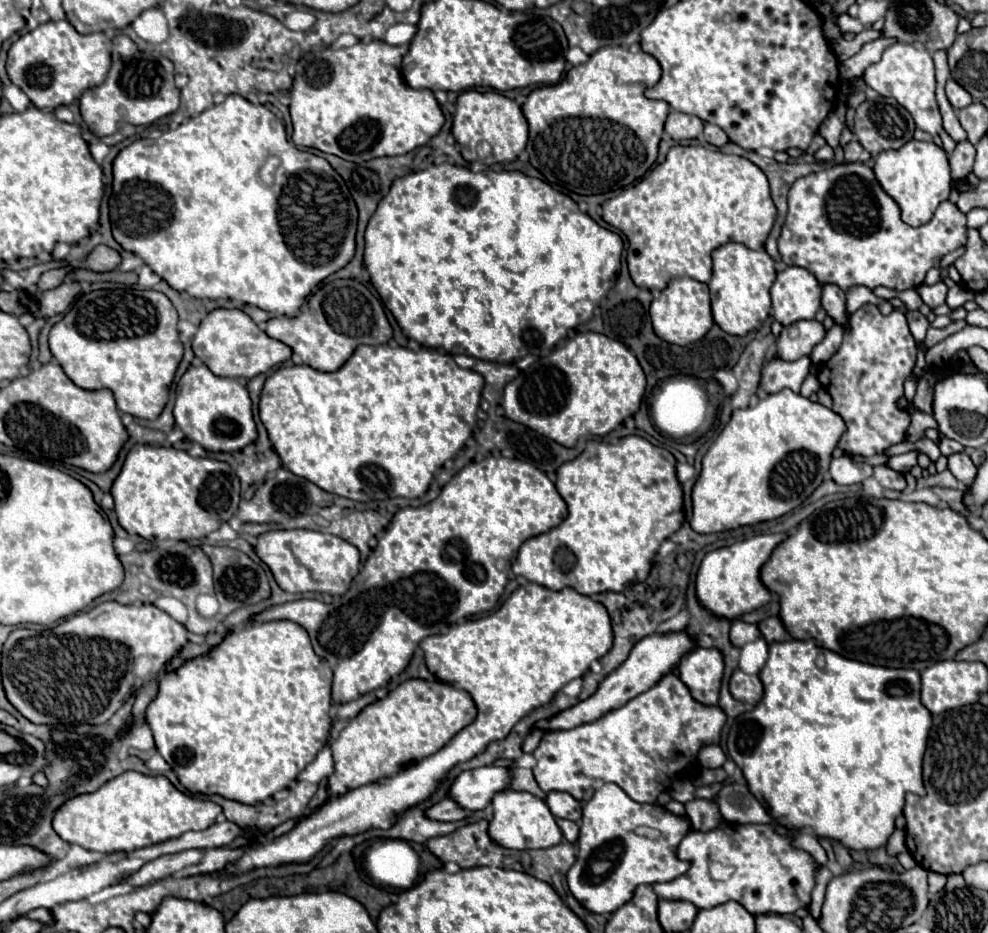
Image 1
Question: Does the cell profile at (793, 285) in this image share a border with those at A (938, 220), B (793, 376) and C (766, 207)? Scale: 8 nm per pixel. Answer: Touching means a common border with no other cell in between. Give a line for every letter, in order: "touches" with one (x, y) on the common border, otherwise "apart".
A: touches (808, 271)
B: apart
C: apart

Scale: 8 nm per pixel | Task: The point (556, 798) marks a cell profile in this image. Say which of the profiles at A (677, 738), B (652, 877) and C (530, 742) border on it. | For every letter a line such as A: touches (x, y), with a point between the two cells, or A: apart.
A: touches (568, 793)
B: touches (582, 811)
C: apart

